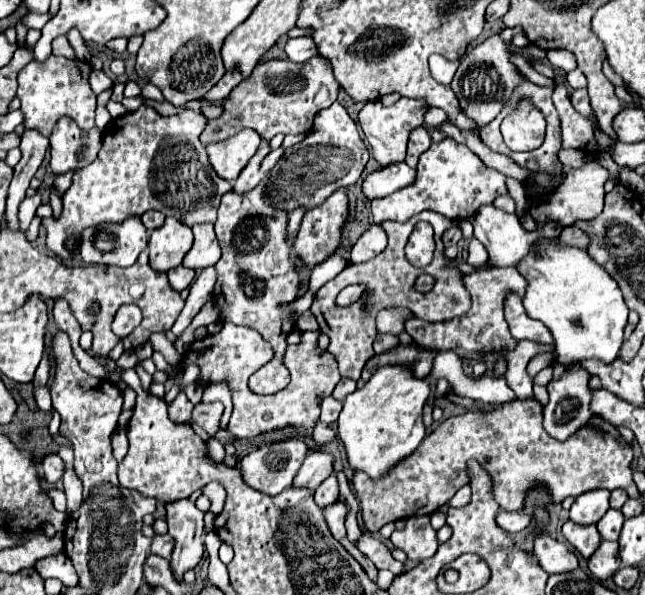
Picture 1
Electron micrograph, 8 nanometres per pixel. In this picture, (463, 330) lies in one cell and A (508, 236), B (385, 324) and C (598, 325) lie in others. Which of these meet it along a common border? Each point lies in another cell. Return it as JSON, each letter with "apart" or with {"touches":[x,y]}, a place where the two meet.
{"A":{"touches":[500,266]},"B":{"touches":[405,321]},"C":{"touches":[524,280]}}

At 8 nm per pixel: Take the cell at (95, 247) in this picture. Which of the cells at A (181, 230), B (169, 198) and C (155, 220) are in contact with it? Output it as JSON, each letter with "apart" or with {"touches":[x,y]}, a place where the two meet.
{"A":{"touches":[148,240]},"B":{"touches":[91,226]},"C":{"touches":[143,224]}}

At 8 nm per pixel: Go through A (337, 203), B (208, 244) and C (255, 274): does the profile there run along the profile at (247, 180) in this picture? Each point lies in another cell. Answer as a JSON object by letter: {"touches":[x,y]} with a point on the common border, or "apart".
{"A":"apart","B":"apart","C":{"touches":[250,189]}}

